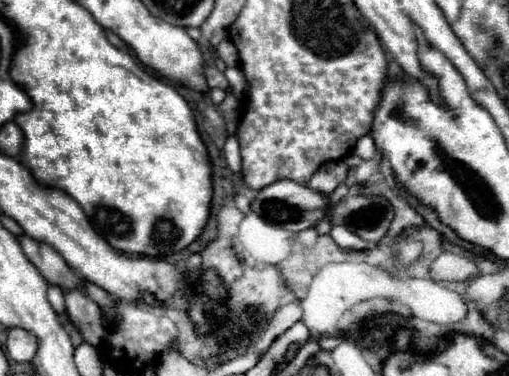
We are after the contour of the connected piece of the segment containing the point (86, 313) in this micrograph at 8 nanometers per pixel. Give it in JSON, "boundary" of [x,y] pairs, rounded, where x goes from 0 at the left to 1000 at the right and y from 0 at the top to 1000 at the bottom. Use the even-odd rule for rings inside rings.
{"boundary":[[[124,766],[132,835],[163,888],[163,904],[179,920],[198,920],[202,904],[202,867],[198,867],[198,830],[194,814],[159,771],[151,766]]]}

